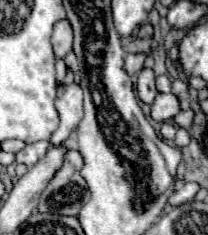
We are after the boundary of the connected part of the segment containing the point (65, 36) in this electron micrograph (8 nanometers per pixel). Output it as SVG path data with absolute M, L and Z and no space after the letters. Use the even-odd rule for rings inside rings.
M68 18L56 22L52 44L54 44L54 52L58 58L64 58L72 50L72 40L74 40L74 32L72 32L72 24L68 24Z

